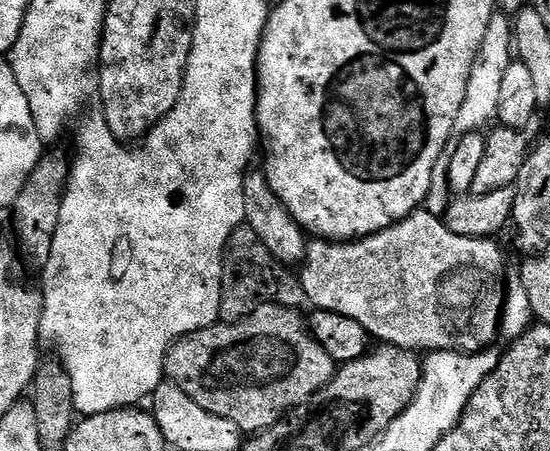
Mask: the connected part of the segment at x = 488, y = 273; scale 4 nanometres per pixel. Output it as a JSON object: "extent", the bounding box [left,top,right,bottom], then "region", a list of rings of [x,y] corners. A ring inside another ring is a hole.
{"extent":[303,208,507,354],"region":[[[422,208],[415,214],[404,218],[402,222],[397,222],[393,226],[389,226],[386,230],[381,230],[377,234],[372,234],[366,238],[358,238],[351,242],[326,242],[324,240],[313,240],[308,243],[305,251],[305,260],[303,263],[303,271],[305,270],[303,281],[305,283],[305,296],[312,305],[319,310],[330,310],[331,312],[339,312],[343,316],[351,316],[351,320],[359,320],[359,324],[363,324],[363,328],[367,328],[367,332],[378,343],[398,346],[404,350],[415,350],[418,352],[432,352],[435,350],[456,350],[458,354],[480,354],[492,347],[498,341],[501,333],[501,310],[505,307],[505,288],[507,285],[507,265],[505,266],[505,254],[497,247],[498,243],[491,238],[468,238],[467,236],[455,236],[455,232],[451,232],[445,227],[444,221],[436,214],[430,214],[428,210]]]}

